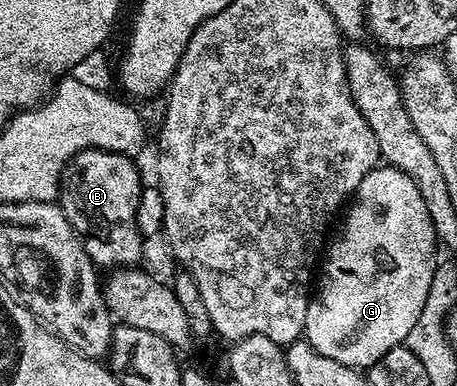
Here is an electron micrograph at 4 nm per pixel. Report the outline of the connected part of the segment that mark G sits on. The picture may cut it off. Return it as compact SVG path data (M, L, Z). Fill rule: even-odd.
M389 164L375 166L364 180L360 180L349 206L338 235L334 239L331 237L325 247L320 262L322 275L319 278L317 275L316 289L308 304L304 340L320 352L320 356L328 356L328 360L336 360L336 364L368 368L376 364L384 352L392 352L392 348L403 345L408 332L415 327L432 283L436 235L420 188L416 188L404 172Z

